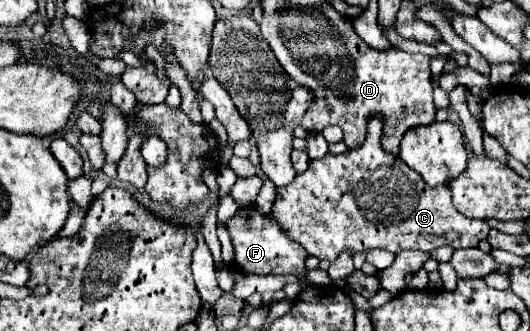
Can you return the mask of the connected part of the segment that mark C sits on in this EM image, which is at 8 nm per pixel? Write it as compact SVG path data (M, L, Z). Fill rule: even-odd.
M374 114L368 118L366 142L356 150L346 150L342 154L326 154L320 160L310 160L308 170L296 174L296 178L278 188L272 218L280 230L284 230L292 240L300 242L308 254L318 260L336 260L342 252L358 254L372 248L384 248L388 252L402 250L422 250L430 252L438 246L452 248L476 248L480 240L486 240L490 226L484 220L472 220L460 214L452 206L452 194L448 186L426 186L418 172L410 170L398 156L382 150L382 116Z

